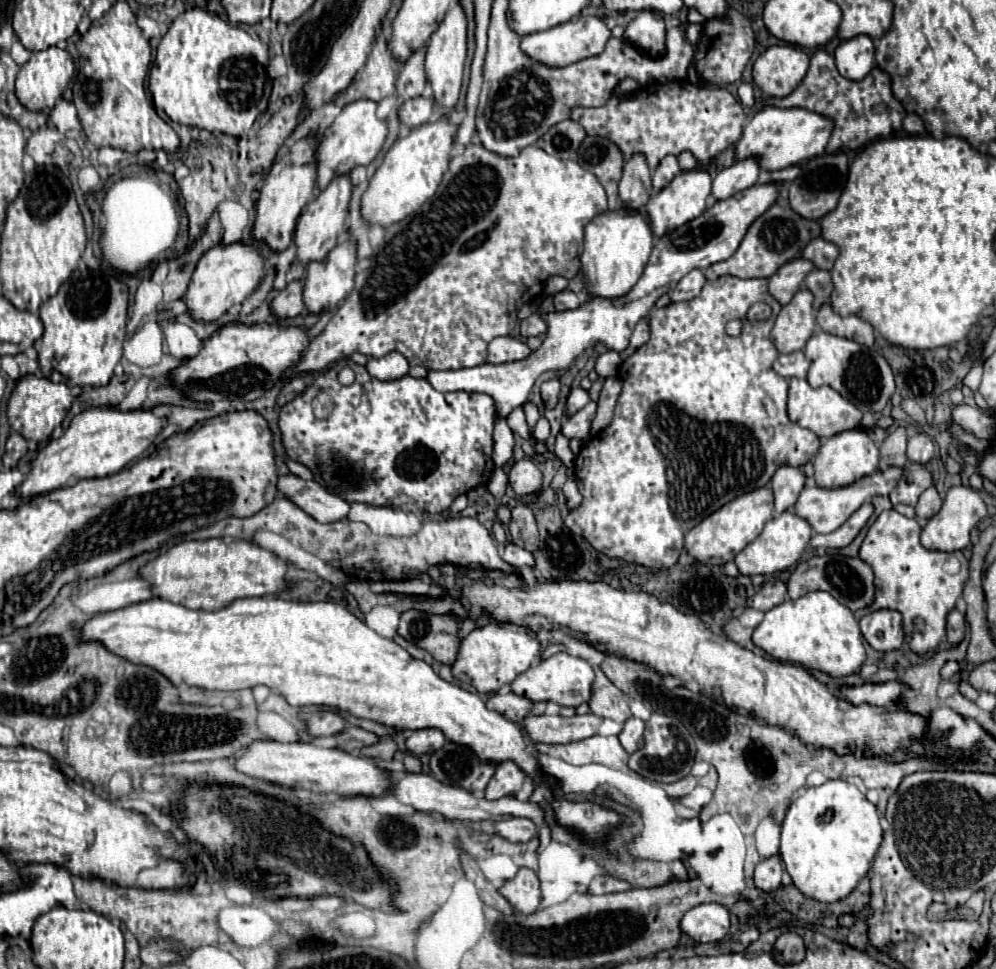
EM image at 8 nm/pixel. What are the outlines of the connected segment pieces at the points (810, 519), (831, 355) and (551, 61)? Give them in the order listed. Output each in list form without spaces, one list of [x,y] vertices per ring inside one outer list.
[[[891,466],[885,471],[877,471],[873,475],[867,475],[867,477],[859,479],[859,481],[855,481],[853,485],[839,487],[839,489],[821,489],[817,485],[807,485],[801,491],[801,495],[799,495],[797,503],[795,503],[795,513],[801,519],[805,519],[815,533],[831,533],[837,527],[841,527],[849,519],[849,515],[855,513],[871,497],[875,497],[875,495],[889,495],[891,489],[895,487],[895,483],[901,478],[903,471],[902,467]]]
[[[817,331],[805,347],[805,357],[811,361],[807,381],[811,387],[823,387],[829,385],[839,395],[843,395],[849,403],[855,403],[861,411],[879,413],[889,403],[891,395],[895,393],[895,381],[893,371],[889,363],[883,359],[883,355],[871,347],[863,347],[861,343],[855,343],[845,337],[837,337],[825,331]]]
[[[593,15],[591,17],[575,17],[567,23],[561,23],[561,25],[547,29],[547,31],[537,31],[537,33],[525,35],[521,41],[521,49],[529,57],[533,57],[549,67],[565,67],[565,65],[571,65],[571,63],[581,61],[585,57],[593,57],[593,55],[601,53],[609,37],[611,37],[611,31],[603,23],[603,19],[597,19]]]

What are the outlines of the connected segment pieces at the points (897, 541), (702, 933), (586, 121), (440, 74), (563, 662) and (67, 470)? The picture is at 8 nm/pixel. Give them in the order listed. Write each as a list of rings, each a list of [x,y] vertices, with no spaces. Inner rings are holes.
[[[895,509],[883,511],[877,521],[869,527],[859,549],[859,557],[875,573],[875,601],[871,603],[869,611],[899,611],[903,619],[905,641],[909,643],[913,653],[923,655],[927,651],[935,651],[941,639],[945,637],[947,613],[955,607],[955,601],[963,591],[963,585],[969,577],[969,563],[961,551],[927,551],[919,541],[919,533],[921,527],[915,519],[899,515]],[[949,557],[955,557],[961,563],[961,569],[955,575],[943,569]]]
[[[719,903],[697,905],[685,913],[681,929],[697,943],[717,943],[731,929],[729,911]]]
[[[669,81],[641,87],[641,97],[615,97],[597,109],[575,107],[571,119],[575,119],[587,135],[611,139],[625,159],[633,153],[643,153],[649,167],[655,169],[665,155],[679,155],[685,149],[689,149],[701,165],[707,165],[709,159],[739,141],[745,111],[727,89],[709,89],[691,81]]]
[[[457,1],[445,15],[443,23],[437,27],[437,31],[431,35],[427,45],[427,59],[425,59],[425,73],[433,87],[433,99],[437,105],[443,107],[455,107],[463,83],[463,65],[467,57],[467,15]]]
[[[555,653],[549,659],[533,663],[527,671],[523,671],[523,675],[517,675],[515,681],[511,683],[511,691],[519,697],[531,699],[533,703],[535,701],[555,701],[557,705],[577,707],[589,701],[591,683],[593,683],[593,669],[587,661],[579,657],[571,657],[567,653]]]
[[[111,405],[87,409],[73,417],[69,429],[57,441],[49,441],[47,447],[39,451],[27,479],[19,485],[17,493],[31,497],[73,485],[79,479],[117,473],[143,451],[147,451],[163,427],[167,427],[167,417],[157,415],[153,409],[121,411]]]

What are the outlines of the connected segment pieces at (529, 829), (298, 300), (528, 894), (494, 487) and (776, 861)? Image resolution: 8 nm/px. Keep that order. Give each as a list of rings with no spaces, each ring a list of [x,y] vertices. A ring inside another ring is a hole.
[[[511,817],[511,819],[505,819],[505,821],[499,821],[495,823],[501,837],[505,837],[507,841],[513,841],[513,843],[527,843],[529,839],[537,837],[537,827],[531,819],[523,819],[523,817]]]
[[[291,281],[287,289],[279,291],[279,295],[271,303],[271,311],[279,317],[297,317],[299,313],[305,311],[303,305],[303,283],[301,281]]]
[[[521,867],[513,879],[509,879],[499,893],[515,907],[515,911],[523,915],[531,915],[537,911],[541,903],[541,891],[539,891],[539,879],[533,869]]]
[[[495,469],[489,483],[487,483],[487,489],[499,501],[505,495],[505,489],[507,489],[507,473],[503,469]]]
[[[769,857],[761,859],[759,865],[755,867],[755,887],[771,893],[781,887],[781,875],[783,875],[783,863],[779,857]]]

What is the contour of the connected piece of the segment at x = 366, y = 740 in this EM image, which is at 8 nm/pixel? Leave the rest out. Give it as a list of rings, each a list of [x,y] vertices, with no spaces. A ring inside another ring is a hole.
[[[347,727],[343,733],[337,735],[337,739],[339,739],[341,749],[345,749],[345,751],[359,751],[361,747],[377,743],[381,737],[371,733],[371,731],[361,729],[361,727]]]

